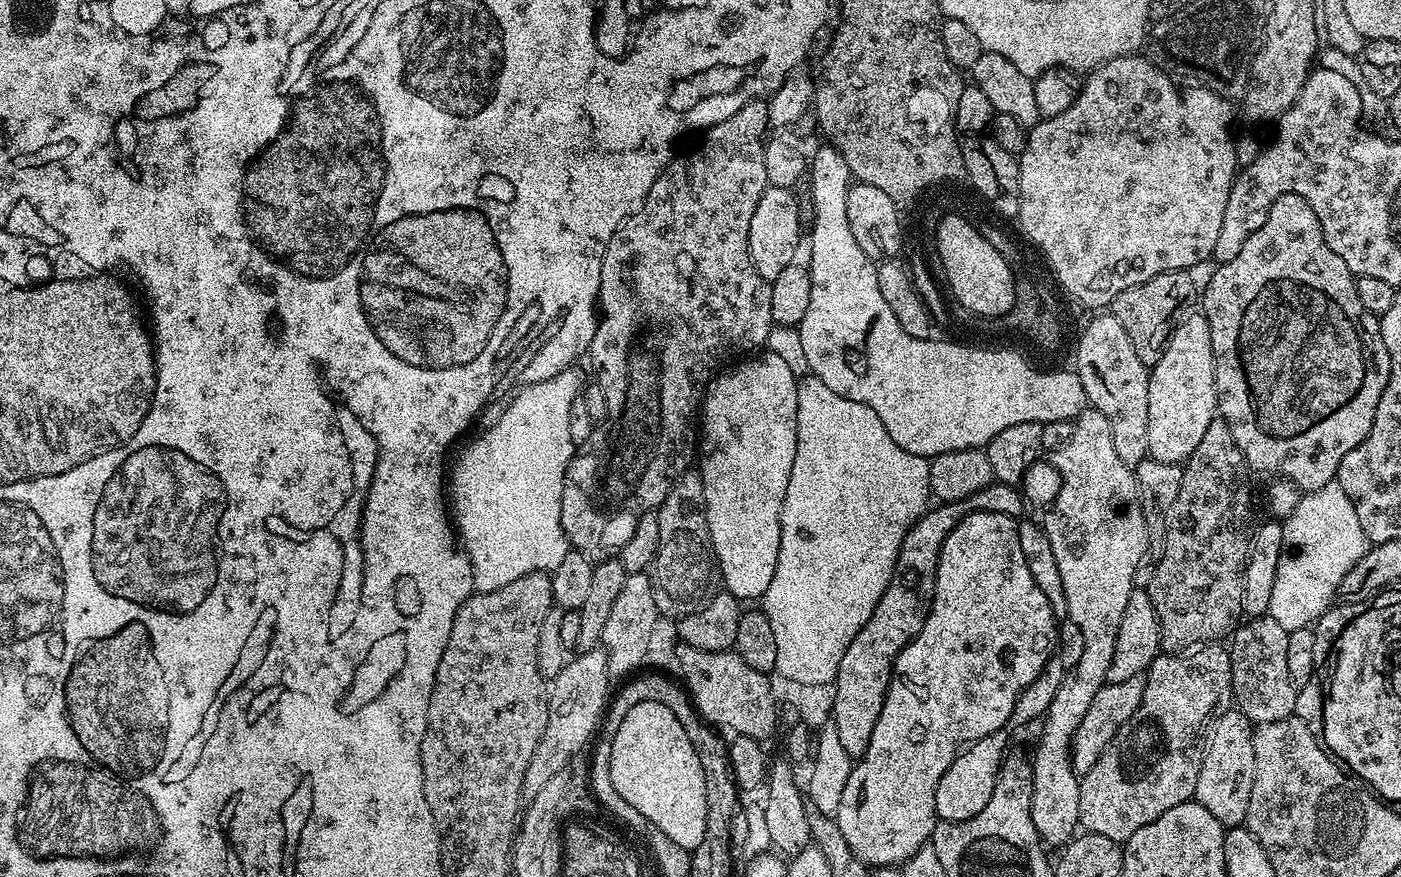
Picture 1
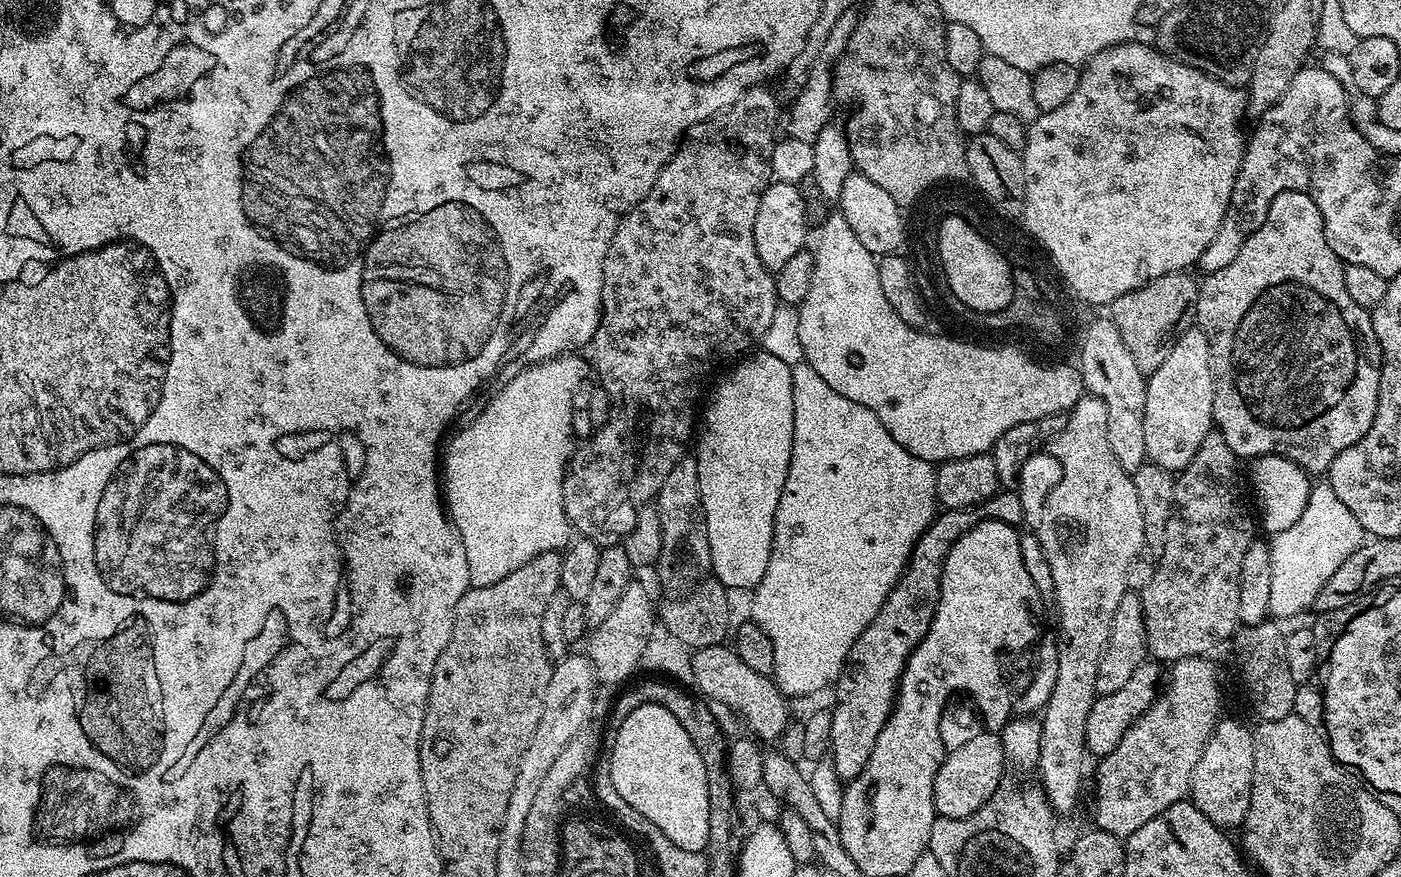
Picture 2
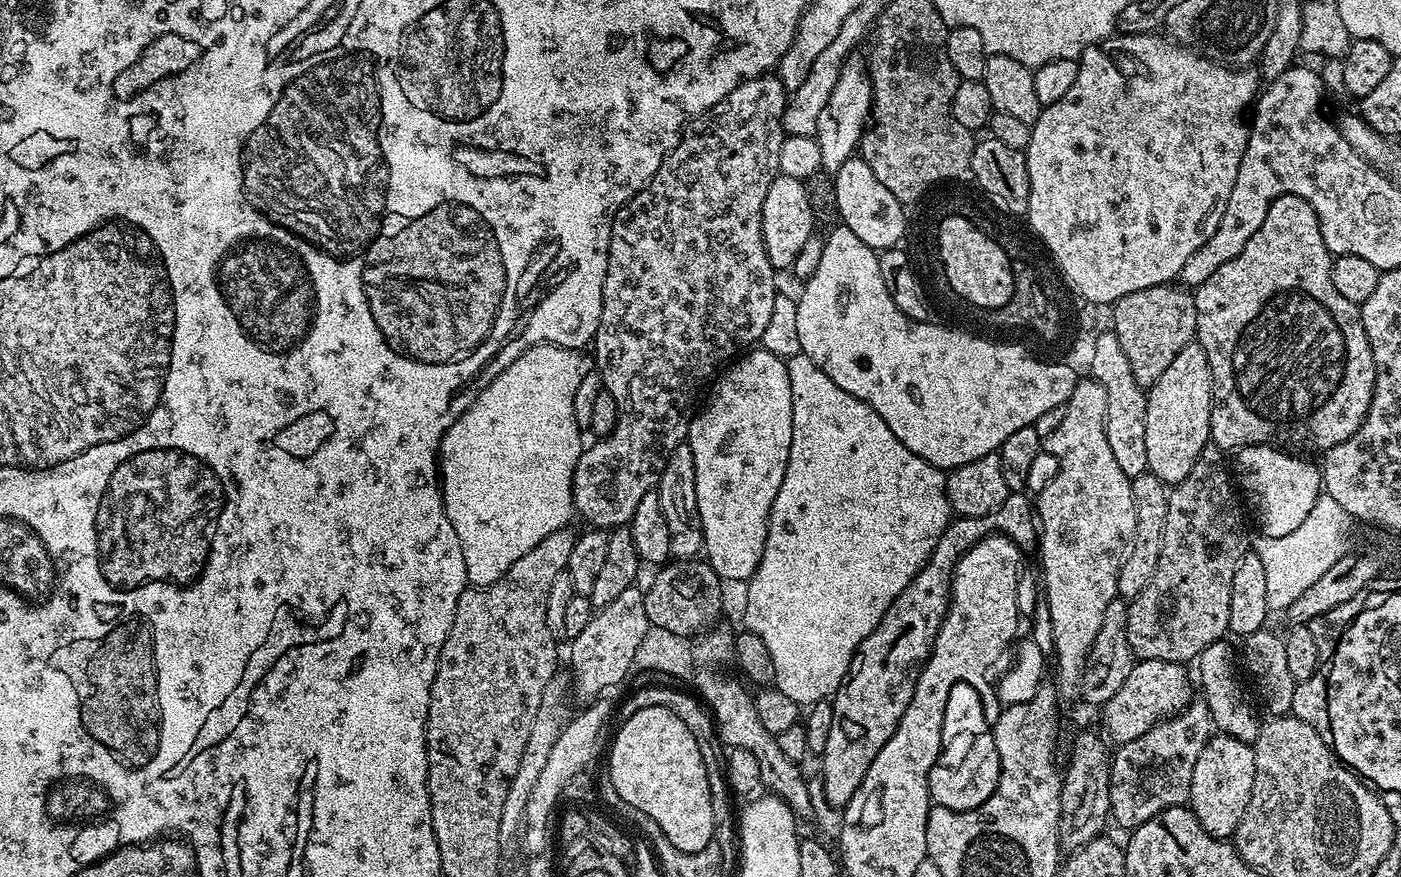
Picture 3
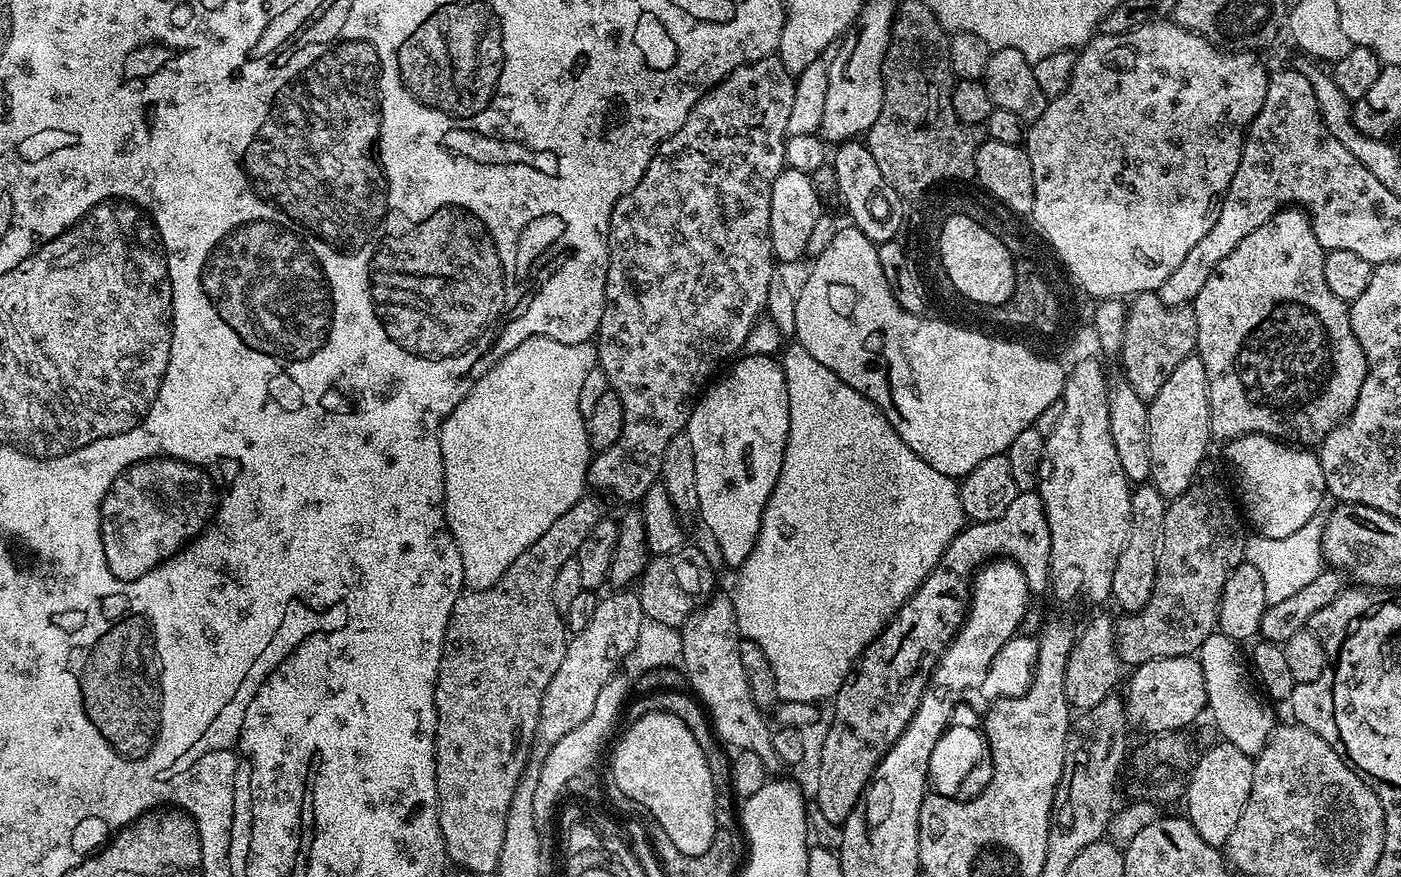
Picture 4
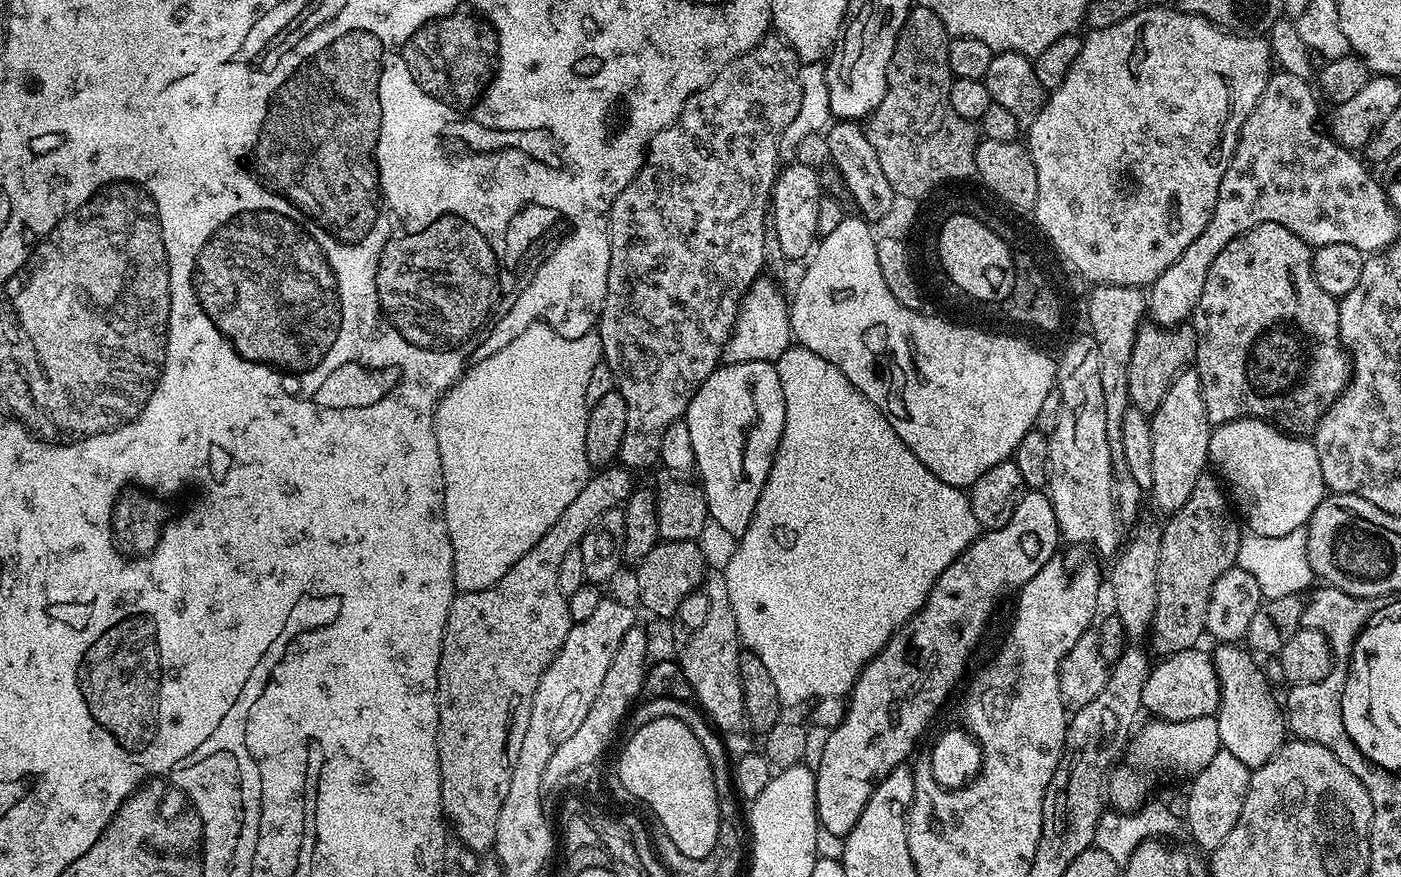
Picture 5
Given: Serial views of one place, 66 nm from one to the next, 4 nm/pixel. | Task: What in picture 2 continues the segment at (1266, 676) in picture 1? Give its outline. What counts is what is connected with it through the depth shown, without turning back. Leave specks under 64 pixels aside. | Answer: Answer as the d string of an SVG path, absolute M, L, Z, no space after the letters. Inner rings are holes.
M1276 622L1263 624L1245 624L1235 633L1236 664L1240 667L1240 684L1248 695L1248 704L1257 712L1260 720L1277 720L1293 715L1297 705L1296 693L1298 686L1294 678L1290 678L1290 666L1286 666L1286 642L1288 641L1285 629L1280 629Z

